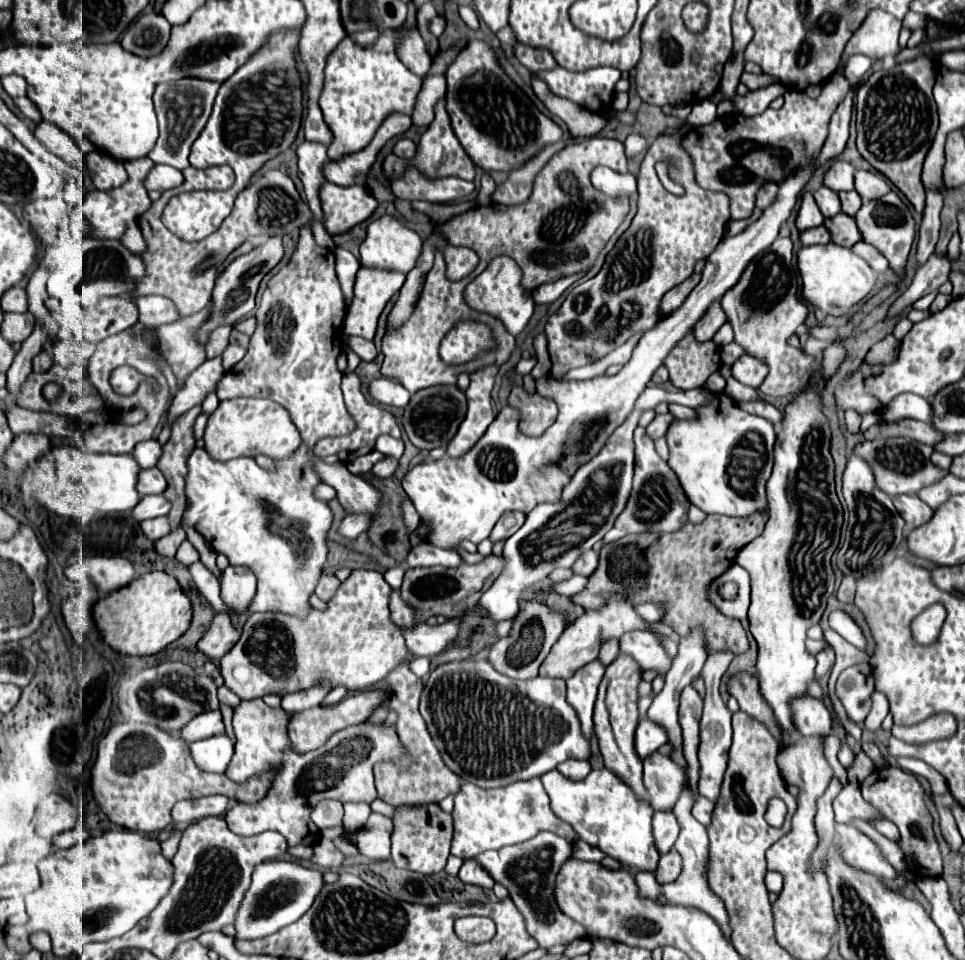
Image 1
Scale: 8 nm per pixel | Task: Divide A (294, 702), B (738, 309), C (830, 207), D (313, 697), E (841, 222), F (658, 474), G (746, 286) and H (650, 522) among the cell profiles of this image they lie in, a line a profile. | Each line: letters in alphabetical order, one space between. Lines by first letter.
A D
B G
C
E
F H

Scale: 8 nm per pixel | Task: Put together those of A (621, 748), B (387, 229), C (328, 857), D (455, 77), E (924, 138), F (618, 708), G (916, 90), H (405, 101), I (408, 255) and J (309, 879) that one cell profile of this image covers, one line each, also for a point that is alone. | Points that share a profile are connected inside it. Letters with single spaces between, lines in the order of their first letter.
A F
B I
C
D
E G
H
J

